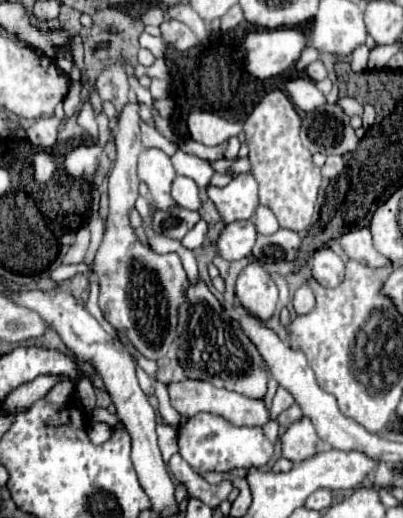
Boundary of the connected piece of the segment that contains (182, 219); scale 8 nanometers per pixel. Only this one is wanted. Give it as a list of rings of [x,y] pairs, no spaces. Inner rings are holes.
[[[173,206],[167,210],[157,210],[153,216],[153,228],[167,236],[167,238],[175,238],[181,240],[187,230],[191,230],[197,222],[199,222],[199,212],[181,208],[181,206]]]

